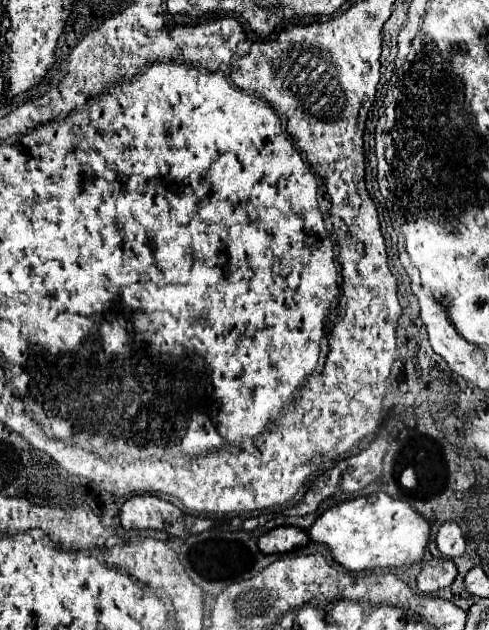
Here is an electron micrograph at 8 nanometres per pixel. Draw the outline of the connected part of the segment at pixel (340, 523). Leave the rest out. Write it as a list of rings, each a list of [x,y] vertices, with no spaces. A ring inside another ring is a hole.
[[[384,492],[358,496],[328,508],[308,530],[314,542],[322,542],[332,550],[334,560],[346,570],[374,570],[410,566],[424,558],[430,542],[430,524],[408,502],[396,500]]]

